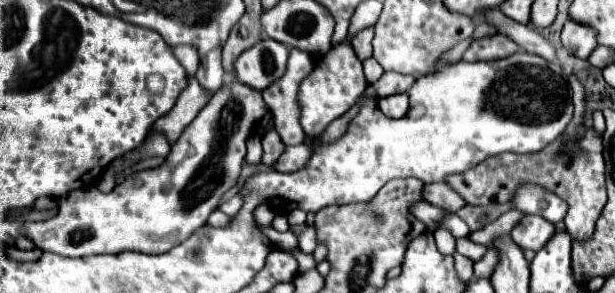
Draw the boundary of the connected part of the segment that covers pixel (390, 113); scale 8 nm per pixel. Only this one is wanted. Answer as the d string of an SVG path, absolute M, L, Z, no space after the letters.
M395 94L389 98L381 98L379 108L383 114L387 114L387 118L403 118L403 114L407 114L407 108L409 108L407 94Z

